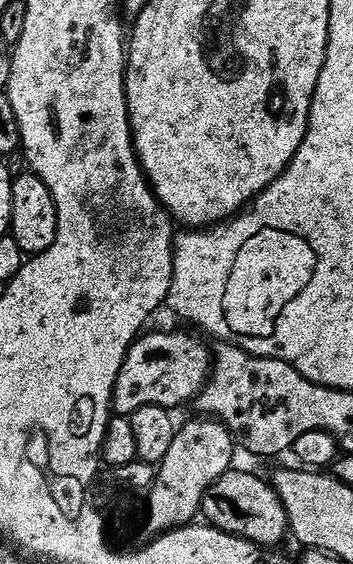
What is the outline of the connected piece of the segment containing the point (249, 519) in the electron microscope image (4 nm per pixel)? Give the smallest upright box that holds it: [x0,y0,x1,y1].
[201,468,290,548]

